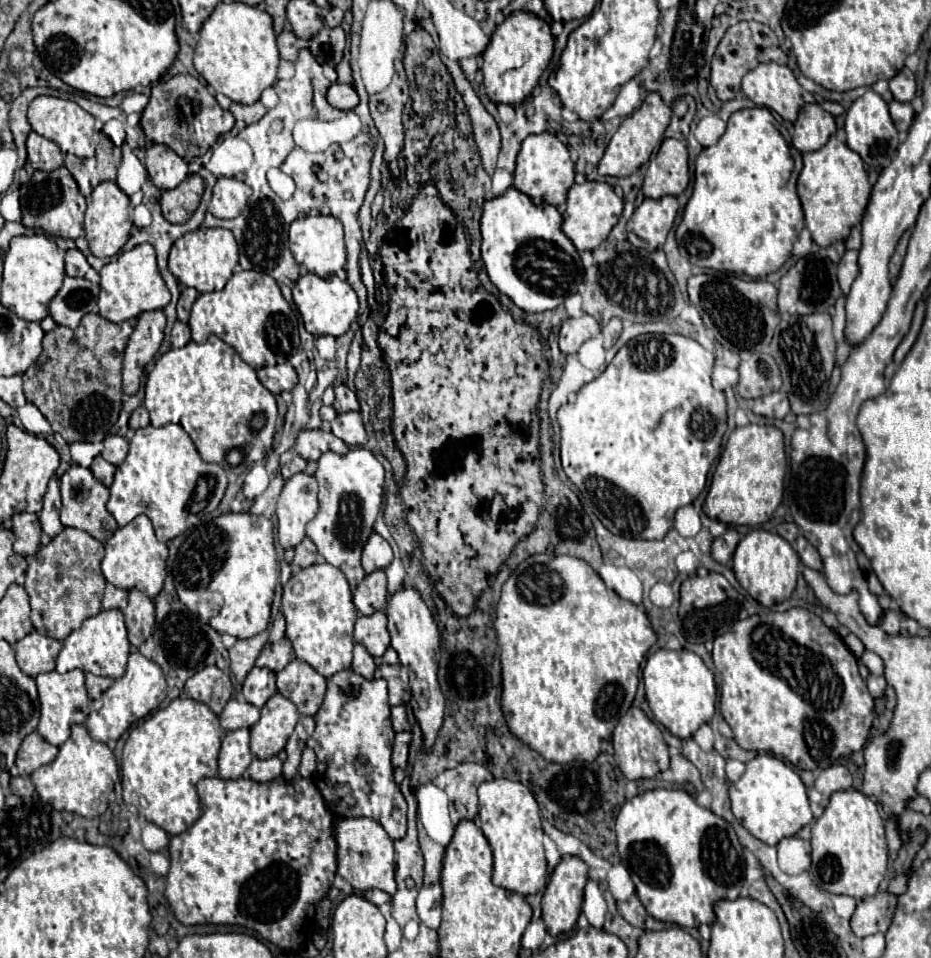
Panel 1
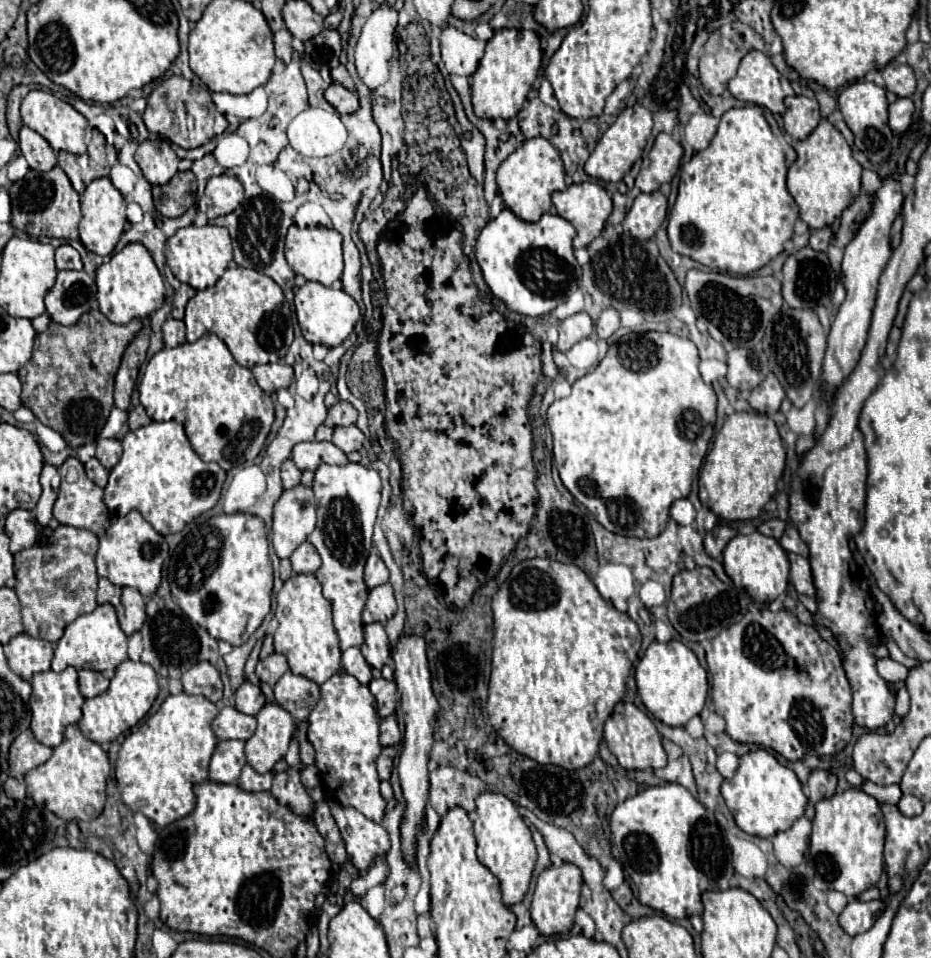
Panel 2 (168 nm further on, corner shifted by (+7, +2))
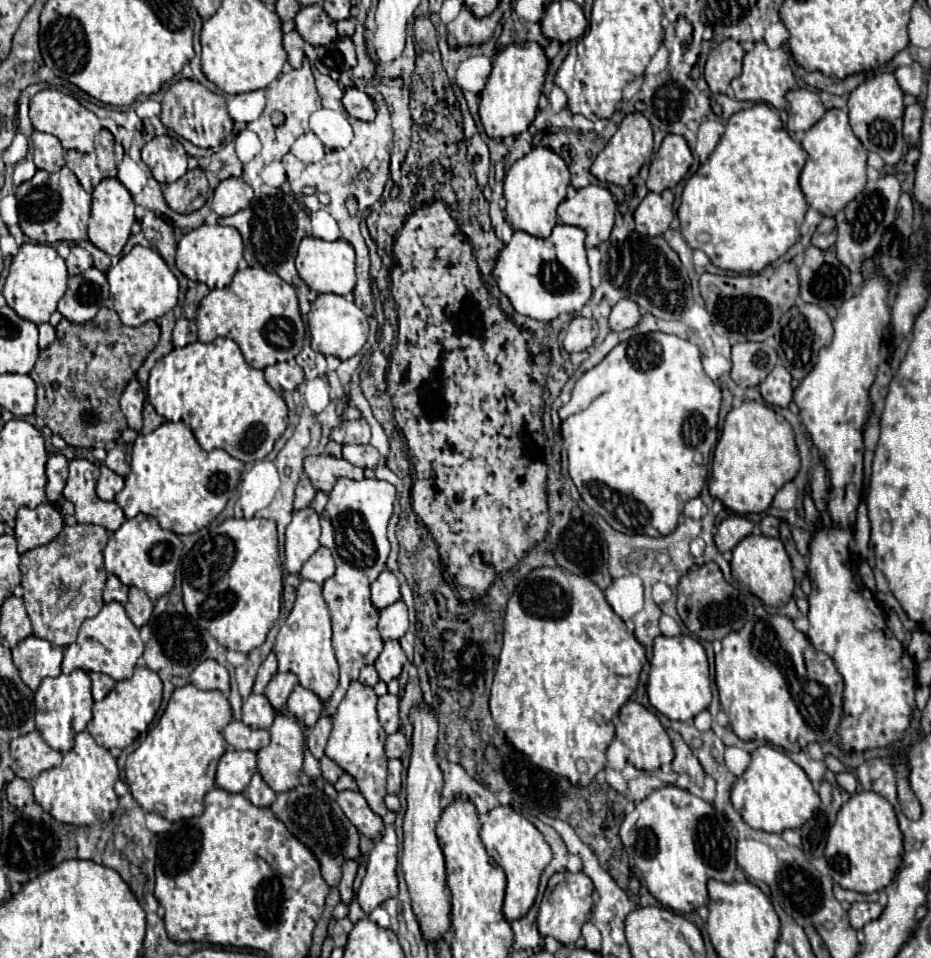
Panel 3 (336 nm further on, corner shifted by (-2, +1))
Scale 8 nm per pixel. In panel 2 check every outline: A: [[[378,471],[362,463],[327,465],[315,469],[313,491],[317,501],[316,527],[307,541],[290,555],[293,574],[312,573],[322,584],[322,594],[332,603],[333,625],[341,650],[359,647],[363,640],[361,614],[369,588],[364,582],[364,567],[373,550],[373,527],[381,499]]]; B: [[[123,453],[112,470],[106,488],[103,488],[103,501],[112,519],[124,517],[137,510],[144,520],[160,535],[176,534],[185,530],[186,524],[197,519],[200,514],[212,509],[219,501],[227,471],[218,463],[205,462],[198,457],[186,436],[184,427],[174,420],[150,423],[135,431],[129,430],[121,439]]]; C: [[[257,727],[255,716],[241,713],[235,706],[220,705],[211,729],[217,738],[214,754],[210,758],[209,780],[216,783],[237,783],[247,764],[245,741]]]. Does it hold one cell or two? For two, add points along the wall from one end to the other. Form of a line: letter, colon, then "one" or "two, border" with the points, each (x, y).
A: two, border (307, 541), (313, 546), (320, 558), (315, 574)
B: one
C: two, border (217, 740), (240, 738), (244, 741)

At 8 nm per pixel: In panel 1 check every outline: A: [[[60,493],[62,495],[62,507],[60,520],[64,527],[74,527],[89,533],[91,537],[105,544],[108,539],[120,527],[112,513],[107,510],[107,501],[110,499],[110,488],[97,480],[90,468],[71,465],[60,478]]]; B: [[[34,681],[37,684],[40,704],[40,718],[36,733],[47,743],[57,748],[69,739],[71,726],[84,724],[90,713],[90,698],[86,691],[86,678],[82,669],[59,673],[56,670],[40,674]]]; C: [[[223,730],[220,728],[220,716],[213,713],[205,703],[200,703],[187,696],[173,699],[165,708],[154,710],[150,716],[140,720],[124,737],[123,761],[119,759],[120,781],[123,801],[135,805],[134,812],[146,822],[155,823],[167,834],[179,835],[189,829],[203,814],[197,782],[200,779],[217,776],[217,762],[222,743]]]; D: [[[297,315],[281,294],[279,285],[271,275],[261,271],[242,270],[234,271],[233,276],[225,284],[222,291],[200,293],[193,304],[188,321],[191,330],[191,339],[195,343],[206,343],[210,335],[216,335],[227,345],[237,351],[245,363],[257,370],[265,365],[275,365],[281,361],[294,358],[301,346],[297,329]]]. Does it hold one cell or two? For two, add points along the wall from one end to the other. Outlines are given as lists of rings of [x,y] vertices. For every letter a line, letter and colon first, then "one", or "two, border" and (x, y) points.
A: one
B: one
C: one
D: one

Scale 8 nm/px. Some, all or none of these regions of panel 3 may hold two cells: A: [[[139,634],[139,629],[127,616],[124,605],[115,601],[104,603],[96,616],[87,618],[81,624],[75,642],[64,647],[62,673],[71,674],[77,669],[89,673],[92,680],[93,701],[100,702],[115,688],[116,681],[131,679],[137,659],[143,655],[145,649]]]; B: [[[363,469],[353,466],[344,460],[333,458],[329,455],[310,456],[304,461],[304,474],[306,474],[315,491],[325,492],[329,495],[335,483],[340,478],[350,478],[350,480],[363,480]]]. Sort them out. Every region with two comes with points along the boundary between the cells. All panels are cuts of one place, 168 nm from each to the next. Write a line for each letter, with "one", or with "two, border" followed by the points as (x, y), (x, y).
A: two, border (89, 673), (91, 671), (106, 673), (115, 681)
B: one

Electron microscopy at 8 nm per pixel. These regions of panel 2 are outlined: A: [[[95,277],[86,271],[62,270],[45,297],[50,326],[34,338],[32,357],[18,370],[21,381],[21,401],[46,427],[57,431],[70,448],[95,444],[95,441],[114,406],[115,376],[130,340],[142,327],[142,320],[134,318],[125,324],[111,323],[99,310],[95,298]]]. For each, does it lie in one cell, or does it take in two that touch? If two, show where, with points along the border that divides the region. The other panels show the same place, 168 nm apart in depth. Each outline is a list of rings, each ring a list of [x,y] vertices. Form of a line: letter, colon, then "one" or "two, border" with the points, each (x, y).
A: two, border (98, 308), (87, 310), (69, 326), (51, 321)

